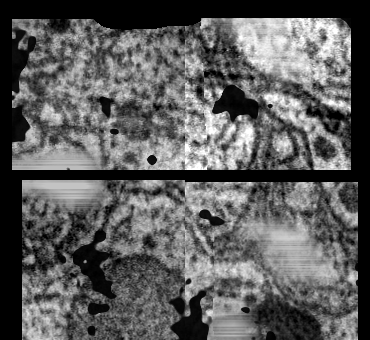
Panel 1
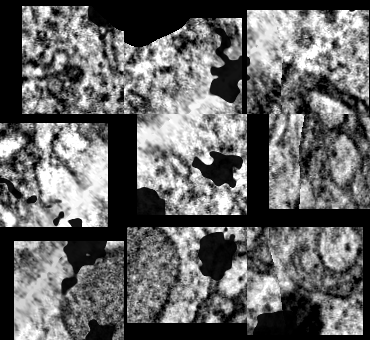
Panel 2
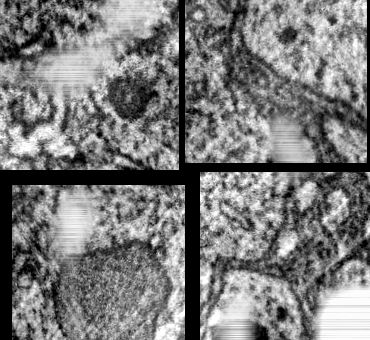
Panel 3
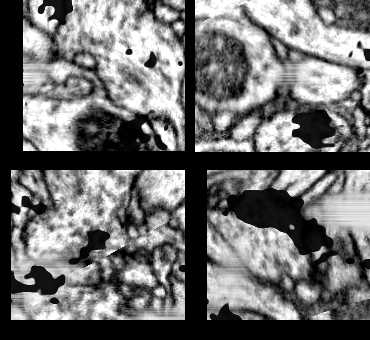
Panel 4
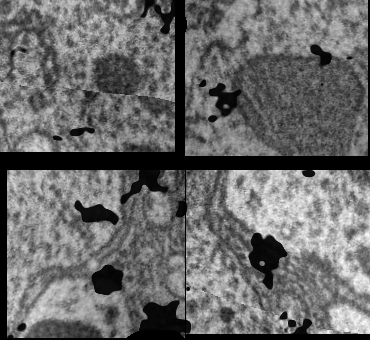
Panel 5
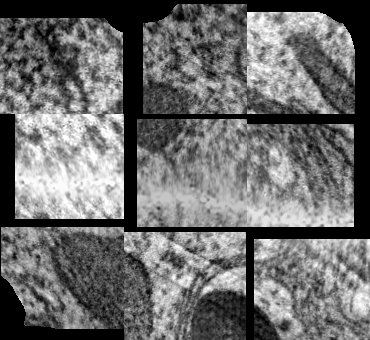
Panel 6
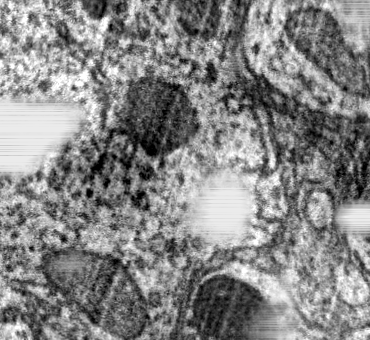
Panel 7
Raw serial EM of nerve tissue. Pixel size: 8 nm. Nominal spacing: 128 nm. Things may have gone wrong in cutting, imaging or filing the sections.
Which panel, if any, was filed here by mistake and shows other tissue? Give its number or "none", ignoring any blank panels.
4

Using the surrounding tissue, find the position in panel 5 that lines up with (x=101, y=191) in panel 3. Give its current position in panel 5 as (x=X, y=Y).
(x=297, y=0)

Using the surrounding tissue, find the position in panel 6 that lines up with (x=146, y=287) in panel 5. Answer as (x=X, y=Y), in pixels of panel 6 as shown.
(x=317, y=301)

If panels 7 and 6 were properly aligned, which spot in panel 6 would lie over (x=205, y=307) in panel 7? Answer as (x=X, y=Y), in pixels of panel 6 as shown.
(x=203, y=316)

